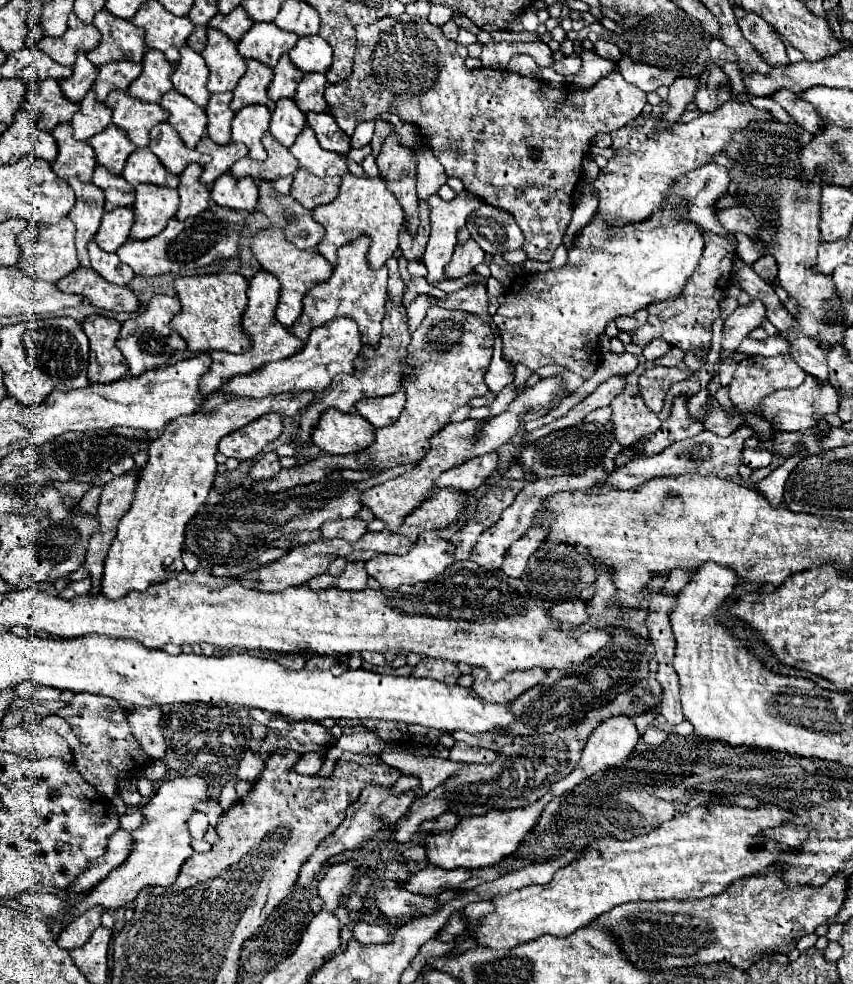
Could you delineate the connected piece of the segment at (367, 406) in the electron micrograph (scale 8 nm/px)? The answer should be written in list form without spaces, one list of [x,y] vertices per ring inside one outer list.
[[[404,390],[392,394],[392,396],[382,396],[382,398],[366,398],[360,400],[356,410],[362,414],[374,428],[384,428],[388,424],[394,424],[406,404],[406,394]]]

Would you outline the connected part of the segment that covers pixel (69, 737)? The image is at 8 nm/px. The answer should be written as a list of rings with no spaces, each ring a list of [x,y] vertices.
[[[46,716],[46,718],[42,718],[42,726],[50,726],[52,730],[56,730],[68,742],[68,746],[72,750],[80,746],[80,740],[76,738],[76,734],[72,732],[72,728],[68,726],[68,722],[64,718],[60,718],[60,716]]]

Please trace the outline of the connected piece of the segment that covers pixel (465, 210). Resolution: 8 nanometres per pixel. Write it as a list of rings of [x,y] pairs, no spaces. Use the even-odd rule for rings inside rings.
[[[462,190],[454,200],[442,200],[440,194],[436,192],[436,194],[432,194],[432,196],[428,198],[428,204],[430,204],[430,228],[432,228],[432,234],[430,234],[430,242],[428,242],[428,246],[426,246],[426,252],[424,252],[424,264],[426,264],[426,268],[428,268],[426,280],[428,280],[432,286],[436,286],[438,282],[446,280],[444,268],[446,268],[446,264],[450,262],[450,258],[452,258],[452,254],[454,254],[456,232],[466,224],[466,218],[470,216],[470,212],[478,210],[478,208],[484,204],[484,200],[478,198],[476,194],[468,192],[468,190]]]

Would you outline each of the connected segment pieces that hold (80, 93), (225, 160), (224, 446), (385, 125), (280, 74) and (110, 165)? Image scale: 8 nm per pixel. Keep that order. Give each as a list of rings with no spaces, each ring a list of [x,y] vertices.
[[[80,52],[74,64],[74,74],[70,78],[60,80],[60,86],[72,102],[80,102],[86,96],[86,92],[92,88],[96,74],[98,74],[98,68],[86,58],[84,52]]]
[[[204,136],[204,138],[198,142],[196,150],[212,156],[212,162],[206,164],[206,166],[204,166],[204,172],[202,172],[202,182],[204,182],[206,186],[212,186],[212,182],[214,182],[220,174],[228,172],[230,166],[232,166],[236,160],[240,160],[240,158],[244,158],[244,156],[248,154],[246,146],[240,144],[240,142],[216,144],[216,142],[212,142],[208,136]]]
[[[264,414],[248,426],[224,436],[218,444],[218,450],[224,456],[232,456],[236,460],[250,460],[258,456],[264,446],[276,440],[282,432],[282,416],[280,414]]]
[[[382,118],[376,120],[376,132],[374,132],[374,138],[372,138],[372,142],[370,142],[374,156],[380,154],[380,146],[382,146],[382,142],[384,142],[384,138],[386,138],[392,130],[394,130],[394,126],[392,126],[390,122],[386,122],[386,120],[382,120]]]
[[[284,54],[284,56],[278,60],[276,68],[274,68],[274,80],[272,80],[272,84],[268,86],[268,96],[270,96],[272,100],[294,98],[296,86],[298,86],[298,82],[300,82],[302,76],[304,76],[302,70],[292,64],[292,60],[290,60],[288,54]]]
[[[114,124],[92,136],[88,142],[94,146],[96,162],[106,166],[112,174],[122,174],[126,158],[136,150],[132,140],[128,140],[128,134]]]

